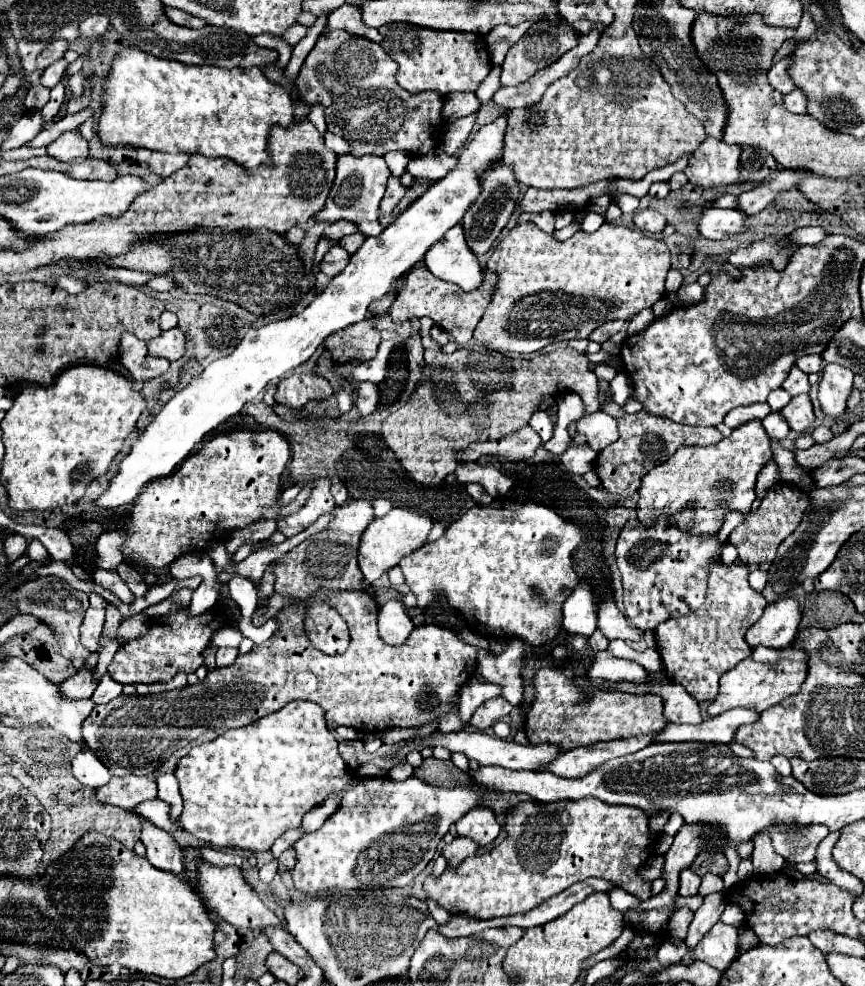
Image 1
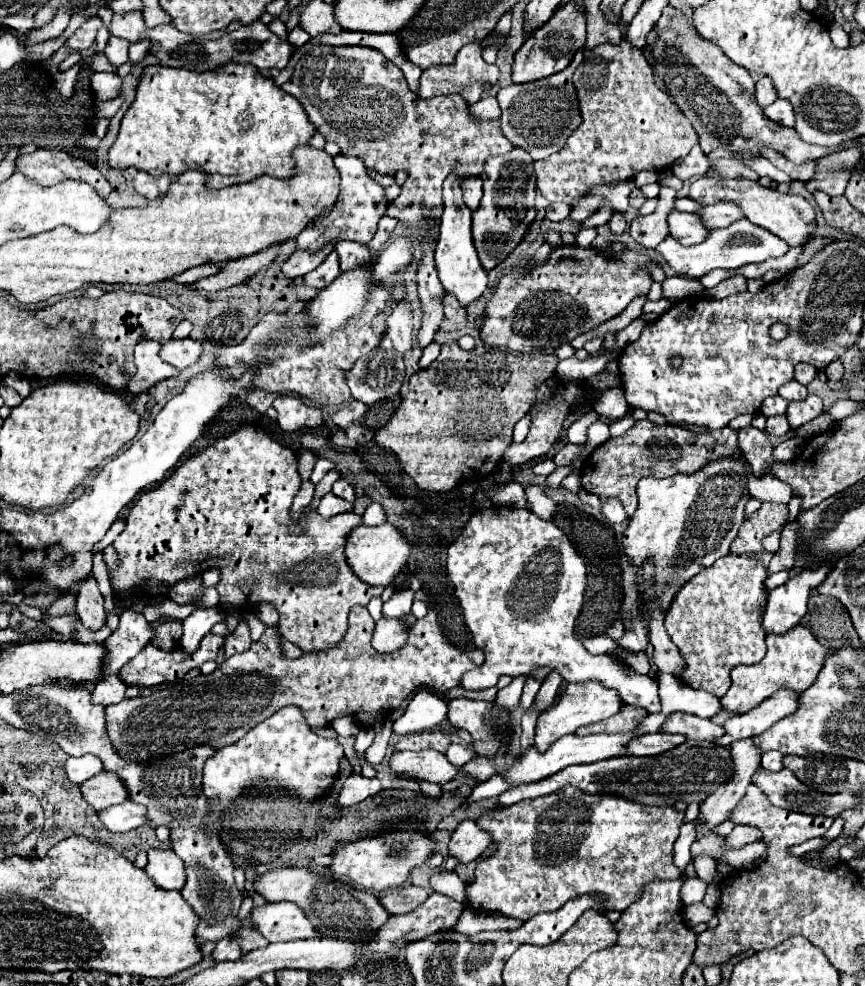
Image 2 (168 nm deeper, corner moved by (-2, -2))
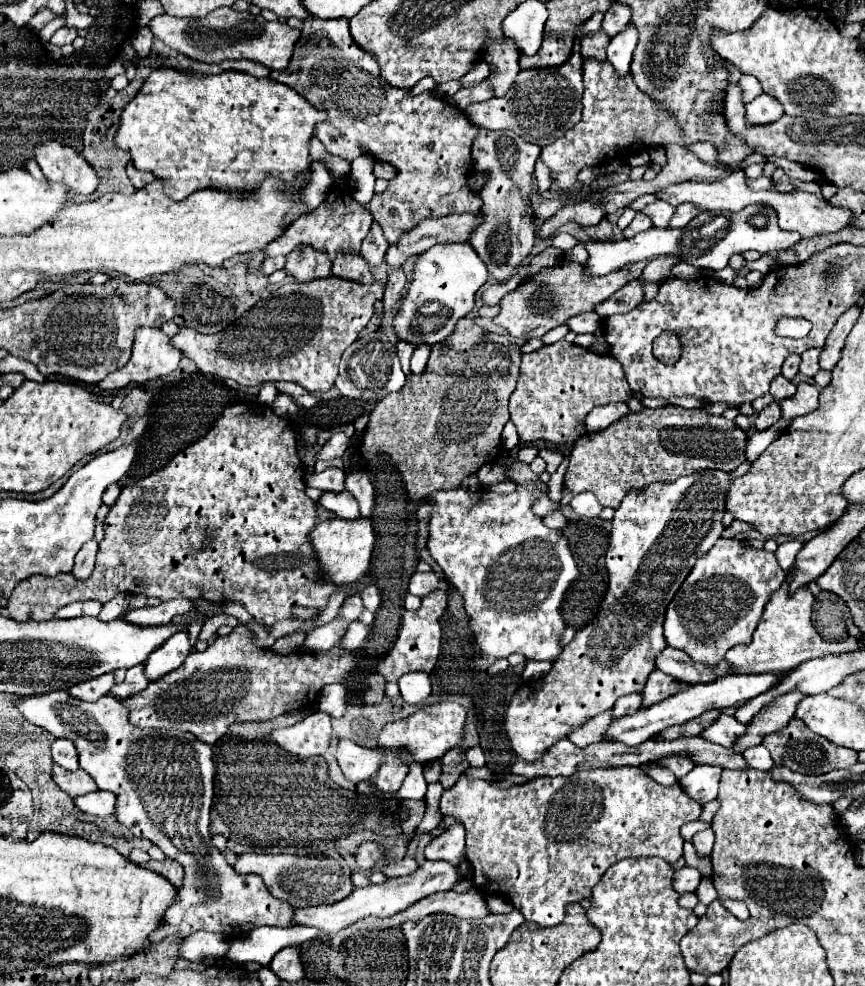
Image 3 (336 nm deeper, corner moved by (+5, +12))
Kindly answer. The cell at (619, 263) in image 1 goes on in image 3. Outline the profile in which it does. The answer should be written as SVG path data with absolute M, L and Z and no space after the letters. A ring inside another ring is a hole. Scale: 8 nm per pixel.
M562 259L556 267L540 271L538 275L530 277L520 287L504 295L504 299L500 301L502 311L494 317L494 323L502 325L512 337L522 341L528 341L532 337L542 337L550 329L564 325L572 315L594 311L598 303L606 301L624 283L628 283L628 275L624 269L614 271L606 277L584 277L582 265Z

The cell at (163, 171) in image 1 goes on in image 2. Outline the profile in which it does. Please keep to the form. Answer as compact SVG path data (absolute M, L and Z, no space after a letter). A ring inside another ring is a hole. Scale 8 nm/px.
M138 171L133 178L135 191L144 197L149 197L149 199L165 195L172 182L172 176L166 174L154 176L145 171Z

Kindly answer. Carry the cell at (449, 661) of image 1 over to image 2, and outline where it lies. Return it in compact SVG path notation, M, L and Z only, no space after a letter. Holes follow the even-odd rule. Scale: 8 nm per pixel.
M353 607L349 611L349 629L345 639L333 647L331 651L319 651L319 653L303 653L297 659L289 659L281 649L281 633L279 625L269 625L263 633L263 637L257 643L251 643L251 647L245 653L237 653L229 659L225 659L211 675L199 675L191 681L179 681L163 691L155 691L149 697L135 697L135 699L123 699L117 705L105 707L105 719L107 719L107 733L109 739L119 751L119 757L135 763L143 763L155 757L173 755L197 745L211 745L213 749L225 747L229 743L239 741L247 731L251 731L255 725L263 723L267 717L271 717L275 711L287 705L297 705L305 711L311 727L327 727L339 717L355 717L363 727L375 727L389 715L389 711L401 709L401 705L419 689L429 687L433 691L445 693L461 683L461 677L483 665L483 651L461 651L455 645L451 645L443 635L435 621L435 617L427 615L419 619L409 633L409 641L405 647L393 653L377 653L371 647L373 637L373 621L367 611L367 607Z

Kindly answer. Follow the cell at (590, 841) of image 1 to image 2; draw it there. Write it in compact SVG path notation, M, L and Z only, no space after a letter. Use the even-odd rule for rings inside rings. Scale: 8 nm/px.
M565 787L563 791L551 793L547 797L537 797L537 799L525 799L519 801L515 805L503 807L501 811L483 811L477 817L479 827L485 829L495 829L495 843L499 845L497 851L489 857L485 857L477 869L475 869L475 881L469 885L465 885L465 899L467 905L477 909L477 911L489 911L489 913L501 913L507 917L515 917L521 921L531 919L533 915L541 913L541 911L557 911L565 901L585 895L585 893L601 893L605 895L605 907L607 909L615 909L615 911L623 911L625 907L629 907L635 899L639 899L643 895L643 889L653 883L653 881L663 881L663 879L679 879L681 873L679 869L673 865L673 843L679 835L679 827L683 823L683 813L677 813L673 807L651 807L651 805L639 805L627 799L619 799L619 797L611 797L611 795L587 795L575 787Z

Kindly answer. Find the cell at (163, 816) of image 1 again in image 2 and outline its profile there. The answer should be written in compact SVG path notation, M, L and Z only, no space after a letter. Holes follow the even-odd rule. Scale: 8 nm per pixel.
M127 801L101 811L99 819L109 831L123 833L123 831L137 829L141 825L147 825L147 809L139 803L135 805L133 801Z

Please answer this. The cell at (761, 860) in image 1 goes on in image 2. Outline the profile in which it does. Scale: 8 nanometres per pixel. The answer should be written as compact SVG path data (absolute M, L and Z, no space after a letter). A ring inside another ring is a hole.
M737 825L733 829L733 833L727 837L727 845L733 845L733 847L741 847L743 843L751 843L751 841L761 841L763 839L763 833L759 827L753 827L753 825Z

